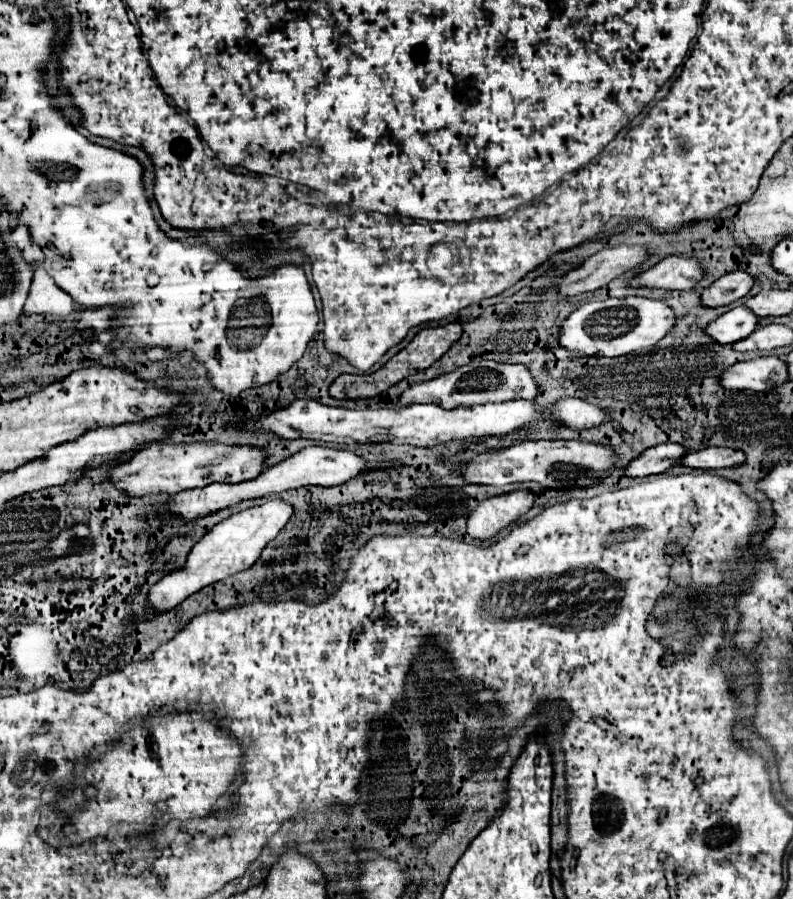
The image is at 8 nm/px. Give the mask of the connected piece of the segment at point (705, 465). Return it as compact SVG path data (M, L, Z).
M710 447L700 451L688 451L686 457L682 457L682 465L692 469L720 469L738 465L744 459L746 457L742 451L734 451L728 447Z

